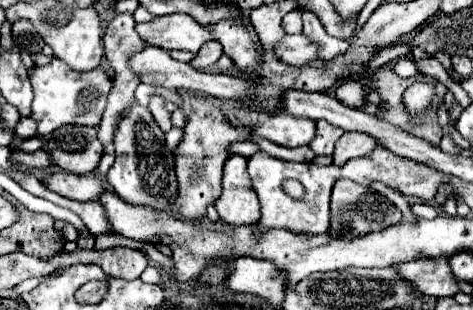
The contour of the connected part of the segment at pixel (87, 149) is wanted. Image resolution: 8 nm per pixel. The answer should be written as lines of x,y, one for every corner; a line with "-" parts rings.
64,125
50,135
46,151
60,169
74,175
86,175
98,167
102,143
98,141
94,127

